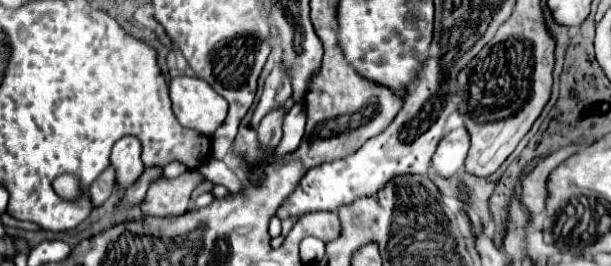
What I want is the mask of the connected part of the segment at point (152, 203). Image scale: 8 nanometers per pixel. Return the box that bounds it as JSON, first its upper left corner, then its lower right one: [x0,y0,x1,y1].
[141,170,204,217]

